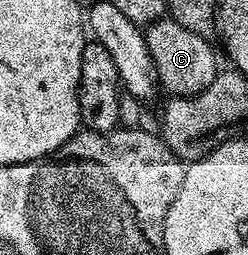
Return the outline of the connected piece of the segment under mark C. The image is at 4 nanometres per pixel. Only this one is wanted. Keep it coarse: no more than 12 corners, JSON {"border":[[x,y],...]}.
{"border":[[166,16],[144,36],[158,83],[197,94],[217,78],[205,34]]}

